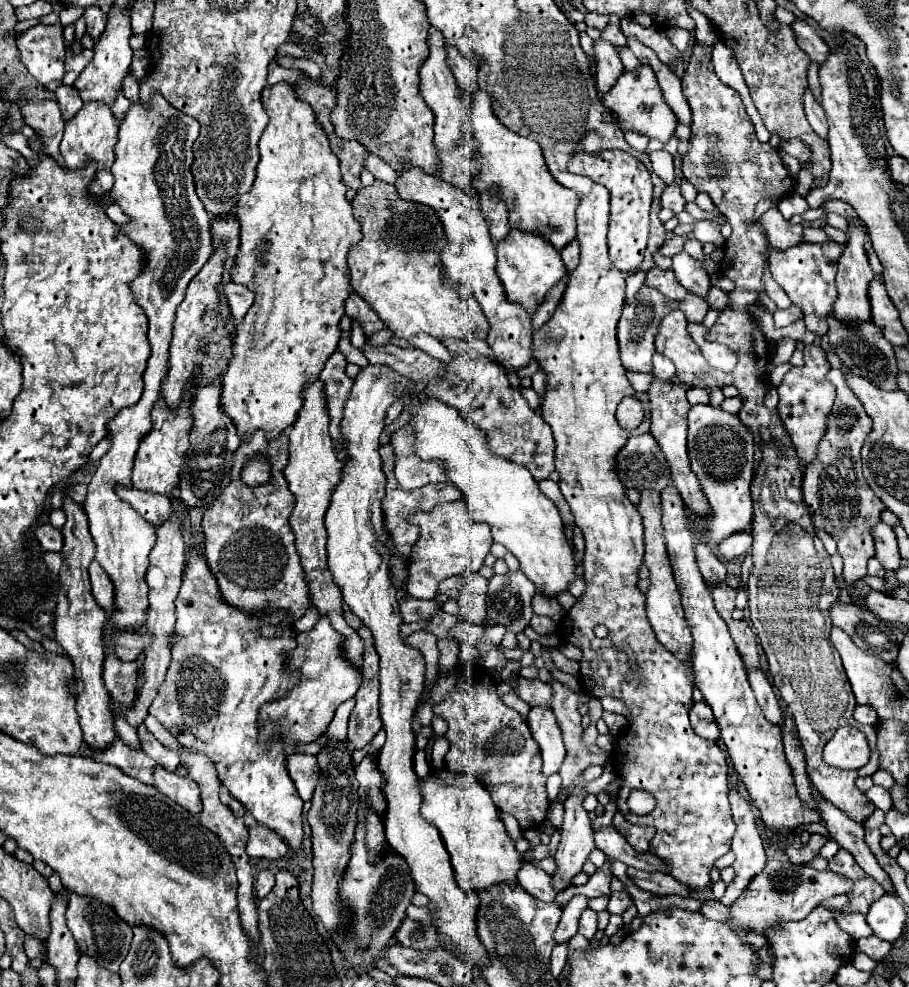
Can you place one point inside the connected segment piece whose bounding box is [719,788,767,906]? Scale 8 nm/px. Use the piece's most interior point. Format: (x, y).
(747, 845)

